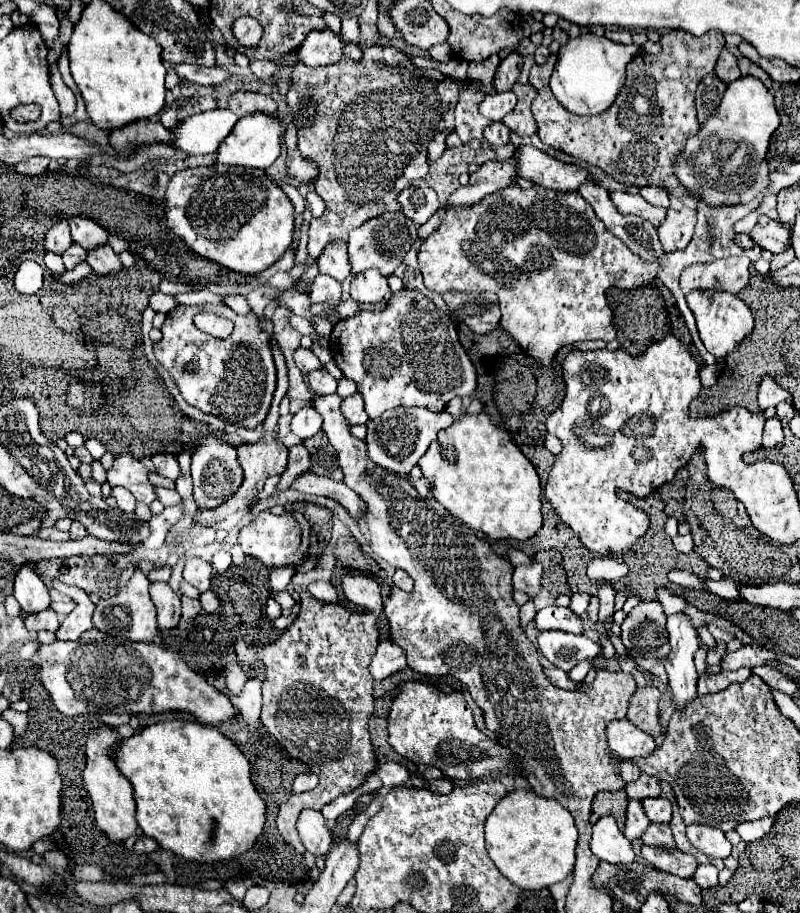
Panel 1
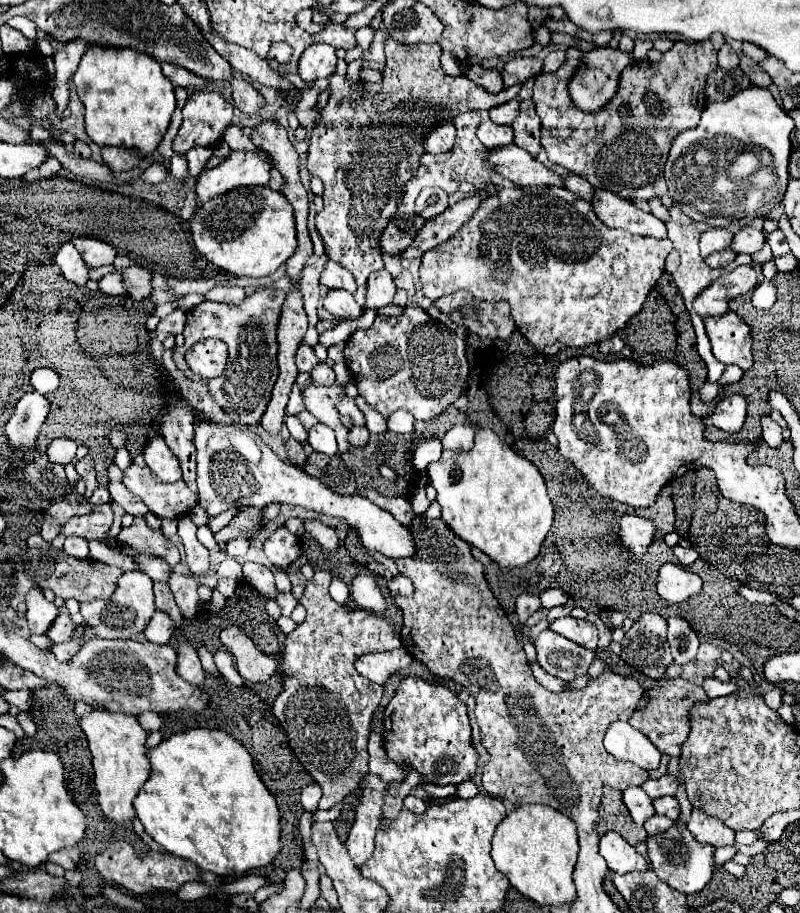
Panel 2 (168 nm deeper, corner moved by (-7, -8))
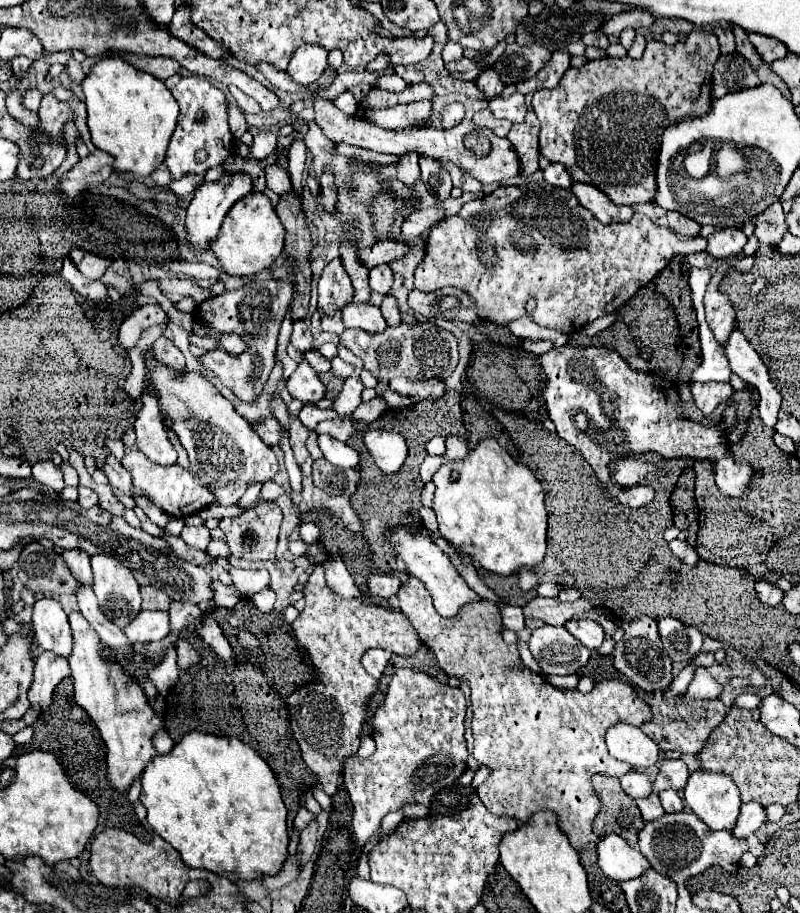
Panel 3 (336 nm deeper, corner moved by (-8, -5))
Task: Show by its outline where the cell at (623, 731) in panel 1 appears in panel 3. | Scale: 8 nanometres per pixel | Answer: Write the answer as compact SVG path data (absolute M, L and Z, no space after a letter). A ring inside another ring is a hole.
M613 725L607 731L605 741L607 741L609 753L615 759L625 761L637 769L647 769L655 765L659 759L659 747L645 733L641 733L639 727Z

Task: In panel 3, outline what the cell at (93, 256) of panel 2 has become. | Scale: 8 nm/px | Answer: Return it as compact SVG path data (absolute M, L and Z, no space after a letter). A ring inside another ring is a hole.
M73 249L69 253L69 259L77 265L77 269L81 269L81 273L87 277L87 279L101 279L105 269L109 267L111 259L105 259L105 257L97 257L93 253L87 253L83 249Z

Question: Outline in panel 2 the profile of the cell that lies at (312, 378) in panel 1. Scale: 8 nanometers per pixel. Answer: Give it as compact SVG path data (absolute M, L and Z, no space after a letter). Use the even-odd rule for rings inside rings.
M320 362L320 366L316 366L312 370L312 384L316 384L316 386L332 386L334 384L334 370L330 366L326 366L324 362Z

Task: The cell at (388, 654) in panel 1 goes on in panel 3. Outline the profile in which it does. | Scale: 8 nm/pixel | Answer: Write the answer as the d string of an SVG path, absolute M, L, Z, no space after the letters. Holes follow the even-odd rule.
M369 649L369 651L365 651L361 663L363 663L365 671L367 671L371 677L379 679L379 677L383 675L383 669L387 667L391 655L393 655L393 653L385 651L385 649Z

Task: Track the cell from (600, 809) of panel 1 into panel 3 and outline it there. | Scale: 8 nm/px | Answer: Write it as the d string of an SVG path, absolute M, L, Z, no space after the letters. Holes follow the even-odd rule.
M595 775L591 783L601 801L601 809L593 821L593 833L597 837L617 833L629 845L635 845L637 835L645 825L635 799L621 789L617 777Z

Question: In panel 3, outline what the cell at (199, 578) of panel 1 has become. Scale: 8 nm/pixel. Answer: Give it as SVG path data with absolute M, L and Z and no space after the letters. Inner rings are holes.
M185 525L185 529L181 531L181 539L191 545L191 547L199 547L199 549L205 549L207 543L209 543L209 529L205 525L201 527L191 527L191 525Z

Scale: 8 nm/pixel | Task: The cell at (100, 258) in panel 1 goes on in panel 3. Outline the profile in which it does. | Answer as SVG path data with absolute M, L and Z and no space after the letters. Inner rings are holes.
M173 277L173 279L163 279L159 281L159 287L163 291L163 295L171 301L171 303L179 303L185 297L191 297L197 305L201 305L203 301L211 299L213 293L205 287L199 287L197 283L193 283L191 279L181 279L181 277Z

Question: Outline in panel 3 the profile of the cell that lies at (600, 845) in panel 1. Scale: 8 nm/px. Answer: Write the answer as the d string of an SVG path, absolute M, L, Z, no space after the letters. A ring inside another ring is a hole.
M605 835L597 843L599 851L599 867L601 871L615 881L627 881L643 875L651 865L649 861L635 851L631 845L627 845L625 839L617 835Z

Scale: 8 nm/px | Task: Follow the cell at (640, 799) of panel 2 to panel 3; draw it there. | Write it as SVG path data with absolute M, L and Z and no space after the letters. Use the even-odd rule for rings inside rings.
M631 769L627 775L621 777L621 787L625 789L625 793L629 793L633 799L637 797L645 797L651 793L651 781L645 773Z

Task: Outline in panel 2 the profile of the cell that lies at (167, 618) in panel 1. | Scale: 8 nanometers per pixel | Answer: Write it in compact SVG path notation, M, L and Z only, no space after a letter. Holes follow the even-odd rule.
M158 610L156 616L152 618L152 624L148 624L148 628L144 630L144 636L146 636L150 642L166 644L166 642L172 638L174 630L176 630L176 626L174 626L170 614Z

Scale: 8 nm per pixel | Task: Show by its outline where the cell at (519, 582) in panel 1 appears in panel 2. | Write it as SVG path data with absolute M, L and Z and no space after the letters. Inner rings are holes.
M524 592L524 594L520 594L516 598L516 614L518 614L518 618L520 618L522 624L528 620L528 616L532 616L540 608L542 608L542 602L540 602L538 594Z

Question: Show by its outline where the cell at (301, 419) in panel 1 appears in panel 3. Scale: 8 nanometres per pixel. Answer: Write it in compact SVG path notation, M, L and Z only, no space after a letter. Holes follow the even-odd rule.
M319 435L317 443L329 463L343 469L359 469L359 453L353 447L333 439L331 435Z

